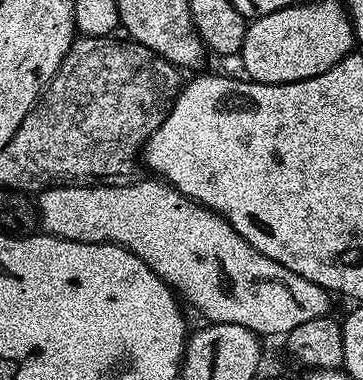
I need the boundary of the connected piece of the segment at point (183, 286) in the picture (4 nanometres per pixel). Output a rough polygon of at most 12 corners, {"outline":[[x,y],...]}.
{"outline":[[160,178],[49,187],[40,230],[125,247],[209,323],[285,337],[330,292]]}

